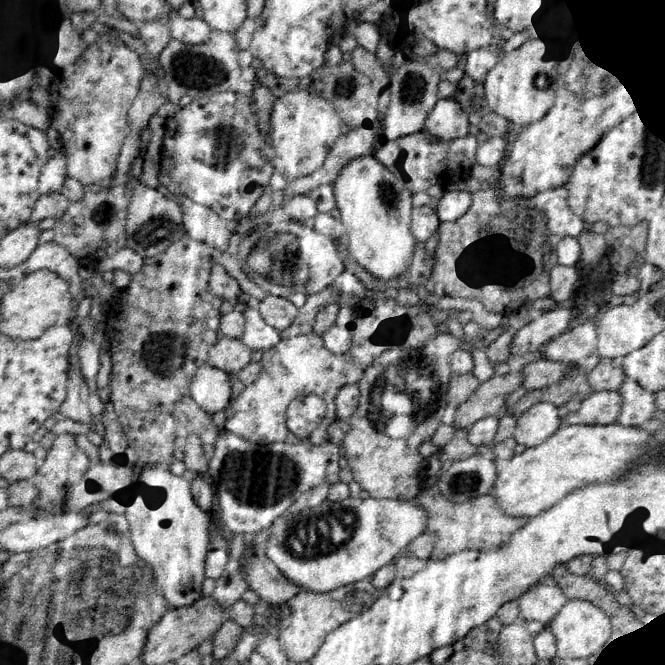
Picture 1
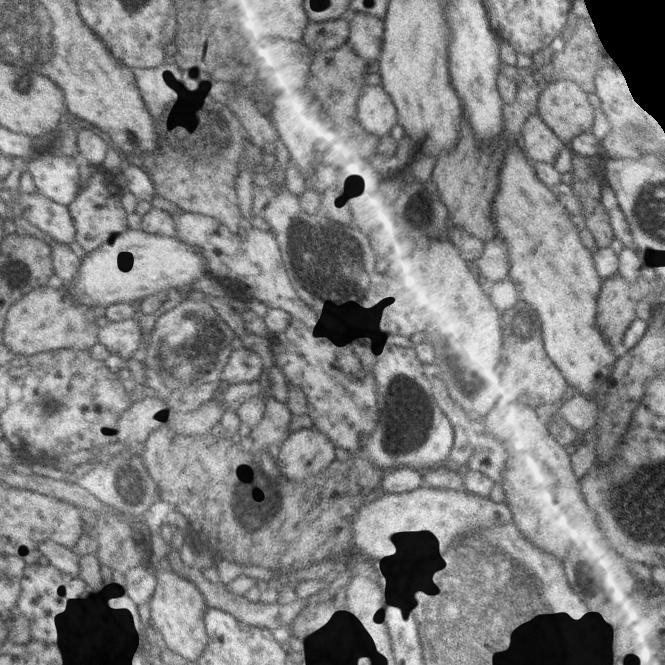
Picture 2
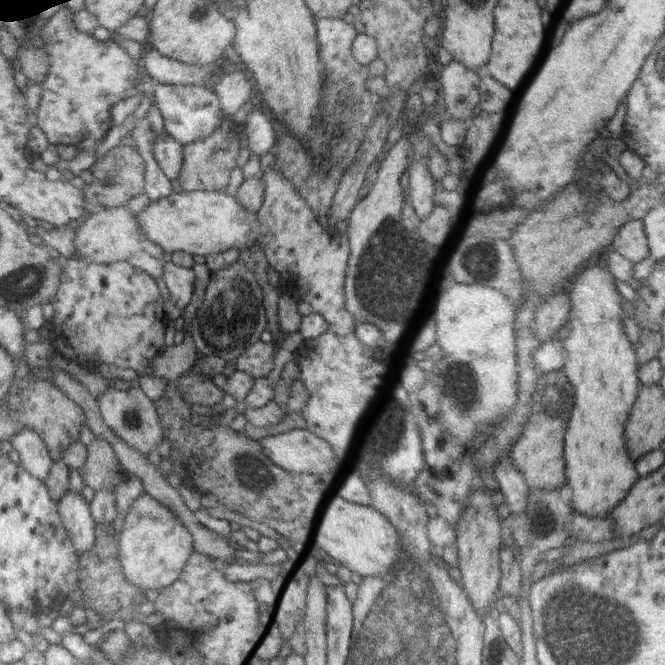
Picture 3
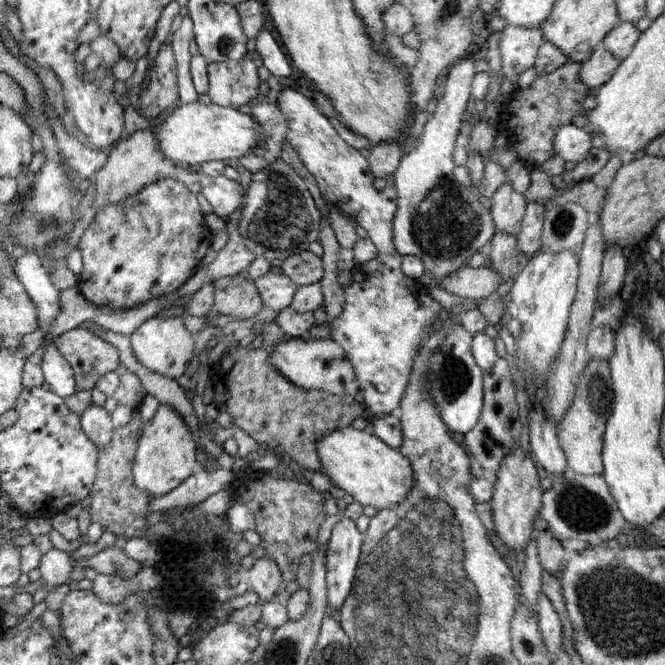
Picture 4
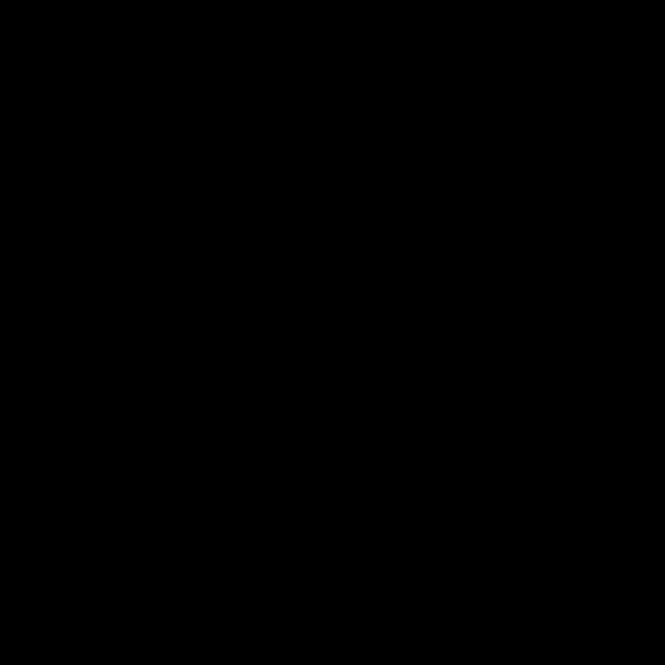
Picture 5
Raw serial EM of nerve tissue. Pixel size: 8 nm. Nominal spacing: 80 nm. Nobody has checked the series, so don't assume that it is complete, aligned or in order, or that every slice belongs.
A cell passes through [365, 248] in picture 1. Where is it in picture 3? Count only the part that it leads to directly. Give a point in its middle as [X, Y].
[203, 224]

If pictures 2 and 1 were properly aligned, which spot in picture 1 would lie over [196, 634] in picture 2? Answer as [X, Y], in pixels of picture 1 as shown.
[34, 327]

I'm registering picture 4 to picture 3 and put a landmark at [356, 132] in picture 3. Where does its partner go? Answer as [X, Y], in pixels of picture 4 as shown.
[391, 94]

